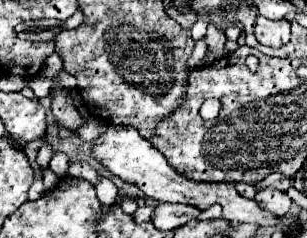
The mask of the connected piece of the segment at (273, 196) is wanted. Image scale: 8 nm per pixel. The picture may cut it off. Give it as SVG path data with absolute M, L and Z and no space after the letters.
M273 187L259 189L257 195L255 195L255 201L259 203L259 207L263 207L265 211L271 211L279 217L287 215L287 211L291 207L291 199L287 197L287 193L279 191L279 189L273 189Z

